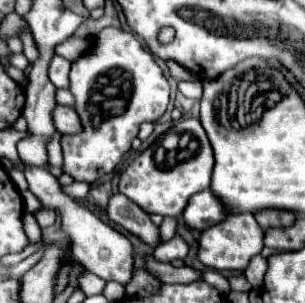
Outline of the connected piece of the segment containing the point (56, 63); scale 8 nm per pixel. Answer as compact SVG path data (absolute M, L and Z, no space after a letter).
M53 54L49 62L49 80L55 84L55 88L69 88L69 70L71 62L59 54Z

